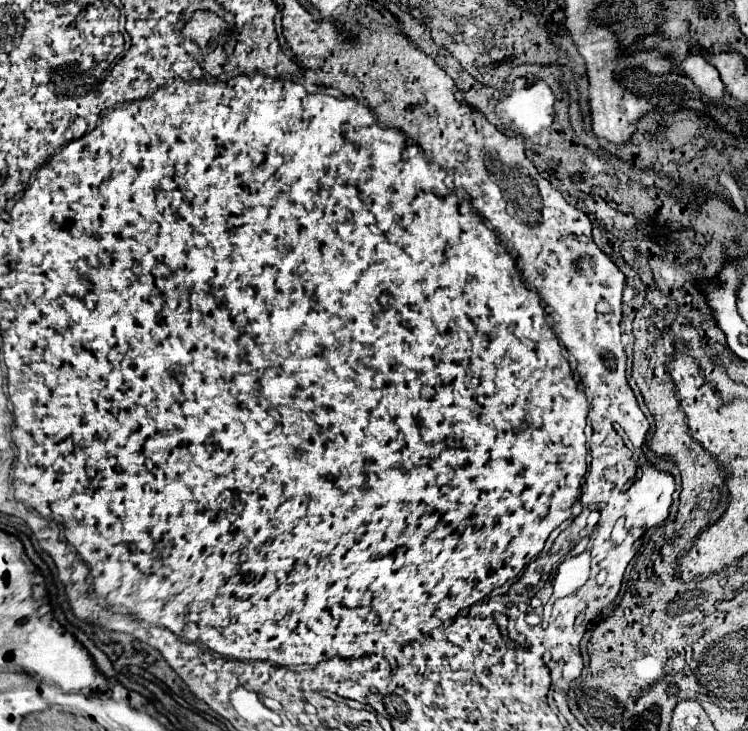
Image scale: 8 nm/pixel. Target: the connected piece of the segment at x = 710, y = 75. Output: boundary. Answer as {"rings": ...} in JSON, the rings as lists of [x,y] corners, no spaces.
{"rings":[[[688,56],[682,64],[680,64],[680,70],[686,72],[686,76],[690,76],[694,80],[694,84],[698,86],[698,90],[714,100],[714,102],[720,102],[722,100],[722,94],[724,94],[724,86],[722,86],[722,80],[720,80],[720,74],[718,70],[706,62],[702,56]]]}

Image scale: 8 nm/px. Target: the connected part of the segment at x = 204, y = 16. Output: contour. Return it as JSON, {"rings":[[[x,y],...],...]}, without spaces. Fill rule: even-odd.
{"rings":[[[198,10],[190,16],[182,34],[184,38],[192,38],[200,48],[206,48],[206,44],[224,30],[226,30],[226,22],[222,18],[218,18],[208,10]]]}

